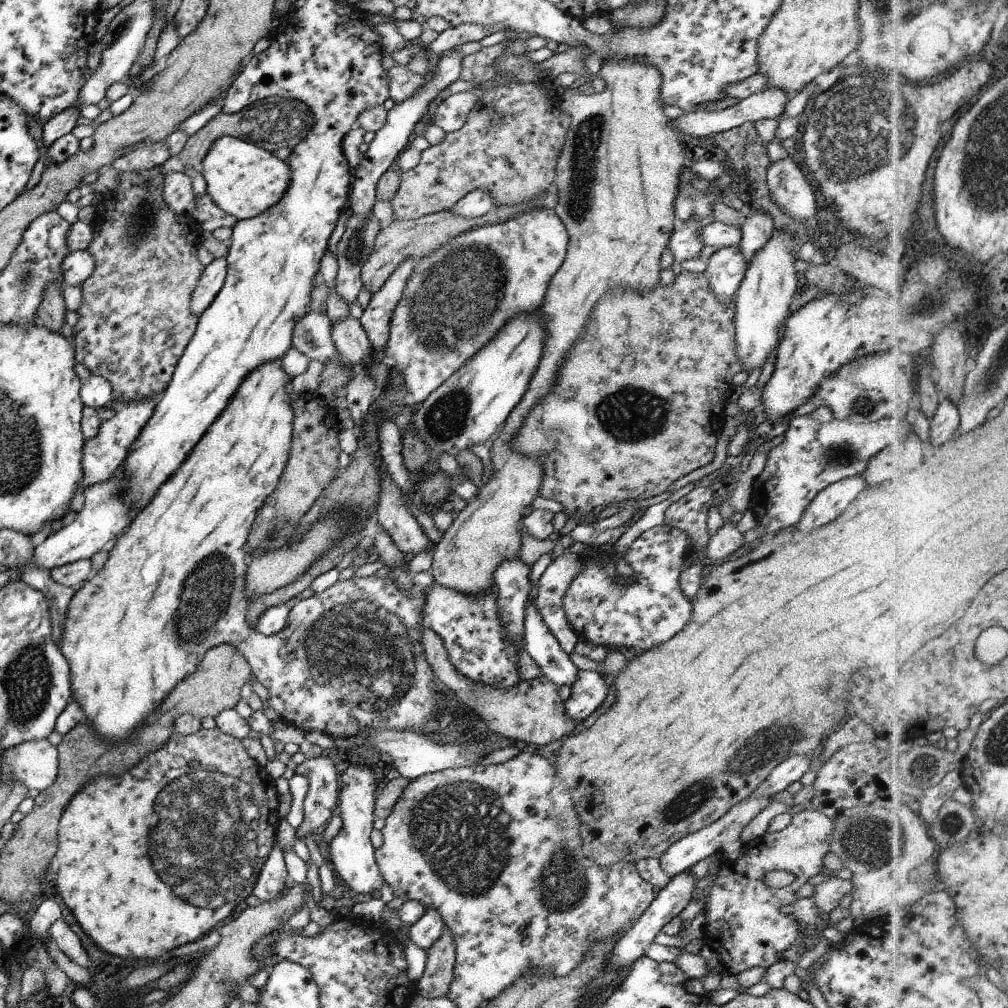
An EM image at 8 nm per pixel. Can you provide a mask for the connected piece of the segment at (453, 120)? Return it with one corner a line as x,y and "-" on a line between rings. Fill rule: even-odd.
468,90
458,93
448,91
432,105
432,122
445,133
455,132
463,126
467,113
475,103
475,95

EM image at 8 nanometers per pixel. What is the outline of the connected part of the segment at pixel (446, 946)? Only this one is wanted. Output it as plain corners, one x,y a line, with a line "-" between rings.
447,927
442,928
440,937
425,953
424,971
416,982
416,994
425,998
444,998
454,963
454,942

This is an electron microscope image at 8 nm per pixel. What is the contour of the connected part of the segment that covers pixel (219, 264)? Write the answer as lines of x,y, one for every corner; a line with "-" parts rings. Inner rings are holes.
226,257
214,258
200,272
197,286
191,293
190,309
199,316
213,302
217,291
223,286
226,269

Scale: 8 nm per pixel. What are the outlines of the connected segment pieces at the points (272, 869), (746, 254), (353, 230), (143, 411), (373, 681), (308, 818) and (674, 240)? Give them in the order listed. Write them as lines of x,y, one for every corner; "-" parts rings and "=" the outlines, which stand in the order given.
274,835
273,842
274,844
252,886
253,896
262,903
279,896
285,876
288,876
285,871
285,863
283,863
283,841
279,841
278,836
=
755,209
741,217
741,224
738,228
741,240
737,246
748,264
752,254
769,238
775,226
772,217
761,209
=
347,211
345,230
337,243
335,290
347,305
356,300
362,285
361,267
367,262
374,238
381,230
373,218
372,212
366,217
358,217
=
155,397
136,403
115,403
111,401
110,405
115,411
115,415
111,419
101,422
93,438
83,441
80,462
82,479
78,482
78,492
81,493
88,486
108,481
114,475
114,472
121,466
131,442
135,440
136,434
139,434
139,430
151,416
156,402
=
271,359
248,372
231,395
229,402
207,427
203,436
195,443
179,468
132,518
124,533
116,538
101,570
89,581
85,580
74,591
68,602
58,649
68,662
71,699
75,699
79,703
85,720
102,739
112,743
126,739
130,732
139,723
142,723
149,713
154,711
154,708
167,696
176,682
196,669
205,651
223,642
232,642
233,646
245,657
250,668
251,679
259,682
267,690
268,696
265,705
272,708
285,723
304,732
319,730
330,737
346,737
367,729
420,729
433,718
437,700
443,700
448,696
447,691
441,694
435,690
435,682
432,680
434,674
425,660
420,643
420,630
425,625
422,618
423,591
414,588
409,593
401,593
388,576
376,578
373,574
365,578
350,578
346,581
337,581
333,586
320,593
300,596
298,601
294,602
293,607
288,610
285,626
277,634
265,636
248,627
244,617
248,602
247,596
243,592
247,548
245,550
241,550
241,548
247,540
249,526
251,526
257,510
263,504
265,497
275,490
287,462
294,417
291,401
287,397
285,389
289,382
291,382
291,377
281,369
281,359
=
327,756
305,759
298,764
294,774
301,774
307,779
307,791
301,808
303,819
295,829
295,839
302,841
311,835
313,830
323,826
330,820
335,806
337,806
338,789
340,786
339,773
335,764
=
689,217
686,221
681,221
678,230
674,230
668,238
667,248
671,250
675,260
675,267
681,260
689,258
699,259
699,250
704,246
702,240
695,234
708,223
713,222
713,218

